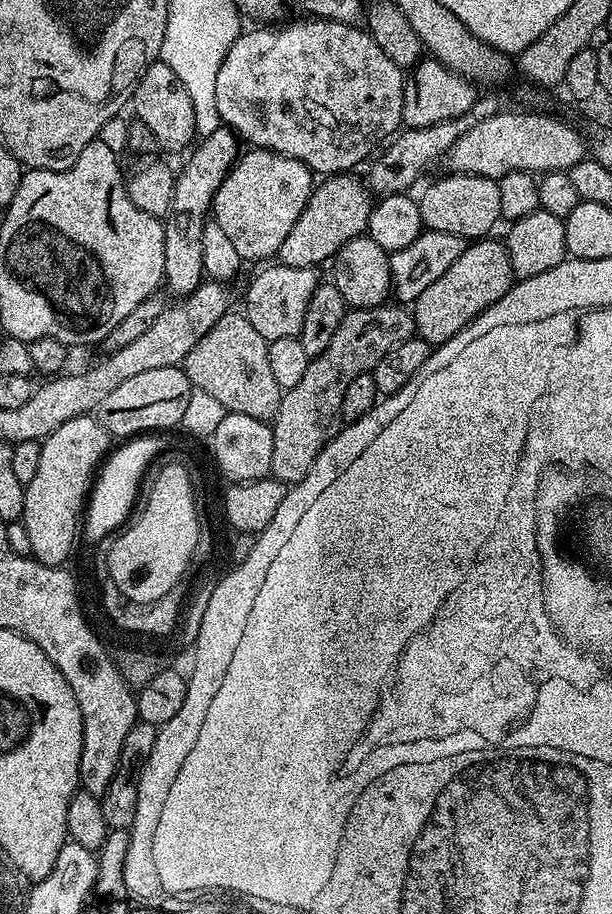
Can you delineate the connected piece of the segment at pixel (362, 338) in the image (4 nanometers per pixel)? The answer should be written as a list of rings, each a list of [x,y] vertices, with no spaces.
[[[385,302],[373,308],[345,311],[338,330],[334,330],[330,346],[309,359],[306,375],[295,386],[283,389],[280,405],[271,421],[274,434],[271,475],[275,479],[291,486],[306,478],[316,455],[324,451],[342,427],[342,398],[346,398],[350,382],[371,373],[394,346],[413,339],[416,321],[413,313],[404,308],[407,307],[396,302]]]

